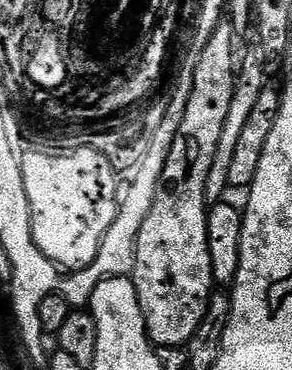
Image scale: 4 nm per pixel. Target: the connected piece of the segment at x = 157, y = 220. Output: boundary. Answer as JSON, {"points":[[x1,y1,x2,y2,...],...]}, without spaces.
{"points":[[219,23,213,30,209,42,205,42,205,48,197,58,196,68,189,72,193,90,188,96,188,104,183,106,185,118,177,127,177,136,173,140,173,146,169,149,168,160,161,170,153,206,137,234,133,279,137,298,141,302,141,314,145,314,147,335,151,337,152,344,156,346,182,348,188,344,193,334,197,334,197,326,201,326,207,313,207,304,213,295,209,230,207,229,209,205,205,198,205,184,209,170,213,167,213,158,217,154,217,142,221,142,221,133,225,130,229,106,233,103,233,90,237,75,235,35,237,35,236,29,230,23]]}

